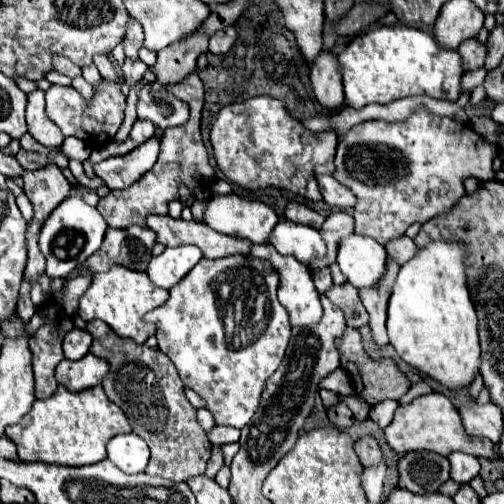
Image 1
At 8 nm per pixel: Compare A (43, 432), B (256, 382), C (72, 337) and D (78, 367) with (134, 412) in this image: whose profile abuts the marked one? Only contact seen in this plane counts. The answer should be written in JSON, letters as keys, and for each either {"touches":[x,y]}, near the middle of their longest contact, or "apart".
{"A":{"touches":[118,406]},"B":{"touches":[173,365]},"C":{"touches":[91,337]},"D":{"touches":[107,363]}}

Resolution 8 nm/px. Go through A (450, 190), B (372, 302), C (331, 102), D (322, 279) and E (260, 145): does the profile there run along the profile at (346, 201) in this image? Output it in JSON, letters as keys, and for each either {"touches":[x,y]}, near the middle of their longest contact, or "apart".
{"A":{"touches":[347,187]},"B":"apart","C":"apart","D":"apart","E":{"touches":[317,182]}}

